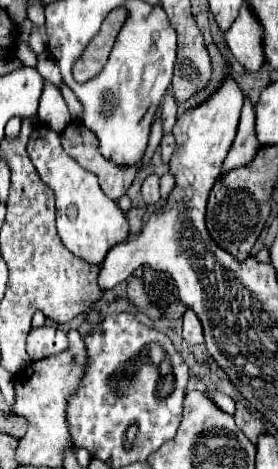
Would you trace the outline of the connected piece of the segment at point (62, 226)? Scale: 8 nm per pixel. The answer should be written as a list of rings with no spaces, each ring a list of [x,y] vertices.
[[[37,124],[31,138],[29,138],[29,158],[39,172],[41,180],[47,182],[47,186],[53,188],[57,196],[57,232],[61,242],[81,260],[89,264],[101,264],[105,254],[121,242],[127,242],[129,238],[129,224],[117,202],[109,200],[103,190],[99,188],[99,182],[95,174],[83,170],[79,164],[73,162],[73,158],[63,150],[59,134],[49,130],[47,126]]]

